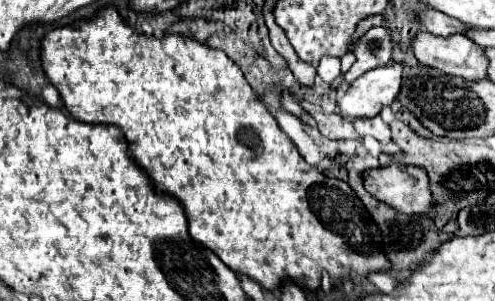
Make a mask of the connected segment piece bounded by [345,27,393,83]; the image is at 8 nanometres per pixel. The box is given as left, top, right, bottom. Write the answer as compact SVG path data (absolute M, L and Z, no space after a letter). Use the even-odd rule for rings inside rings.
M373 27L367 31L367 35L361 37L361 41L355 47L355 57L357 61L345 75L345 83L353 83L357 77L363 73L375 69L375 67L385 67L391 63L391 37L387 27Z

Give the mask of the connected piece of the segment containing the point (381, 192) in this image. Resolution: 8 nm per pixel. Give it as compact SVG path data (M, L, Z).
M391 163L363 171L363 187L375 199L403 213L429 213L429 179L421 167Z

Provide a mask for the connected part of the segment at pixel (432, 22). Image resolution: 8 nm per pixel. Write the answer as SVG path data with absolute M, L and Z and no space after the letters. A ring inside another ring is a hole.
M433 9L417 13L417 21L435 35L453 35L453 33L461 33L467 29L467 25L459 23L459 19L451 19L449 15L443 15Z

